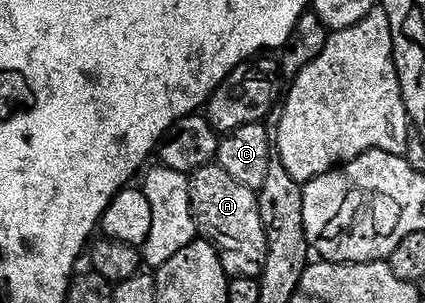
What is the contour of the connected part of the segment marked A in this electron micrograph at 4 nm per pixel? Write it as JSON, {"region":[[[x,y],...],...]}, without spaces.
{"region":[[[216,164],[200,167],[188,177],[190,208],[198,235],[220,251],[221,263],[230,278],[260,279],[267,264],[267,232],[257,203],[258,191],[243,188]]]}

